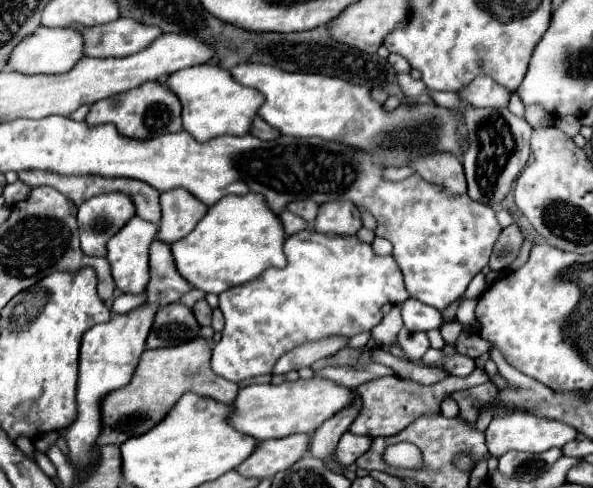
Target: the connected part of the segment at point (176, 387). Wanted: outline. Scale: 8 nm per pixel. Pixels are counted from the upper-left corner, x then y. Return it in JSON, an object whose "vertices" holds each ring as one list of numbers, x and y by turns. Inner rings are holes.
{"vertices":[[202,337,176,345,176,347,168,347,168,349,146,349,138,361,132,381,108,393,100,401,104,427,102,427,100,437,96,439,96,447,104,447,110,443,120,445,124,443,124,439,138,437,144,431,150,431,156,423,164,419,168,409,188,391,198,393,202,397,210,397,218,403,230,405,238,393,238,385,216,375,210,369,210,345],[128,419,136,419,136,423]]}

